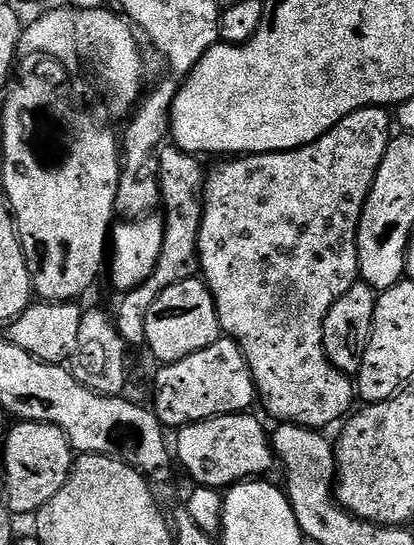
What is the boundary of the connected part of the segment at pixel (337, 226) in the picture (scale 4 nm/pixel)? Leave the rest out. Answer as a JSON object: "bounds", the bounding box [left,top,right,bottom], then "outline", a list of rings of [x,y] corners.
{"bounds":[198,106,392,430],"outline":[[[382,106],[361,108],[348,114],[348,118],[344,118],[332,130],[325,132],[316,142],[305,144],[296,152],[265,152],[259,156],[242,154],[237,158],[227,159],[230,160],[227,164],[220,165],[211,176],[209,173],[204,180],[202,225],[198,235],[200,276],[210,288],[212,298],[216,302],[216,314],[220,318],[223,333],[242,348],[244,358],[252,370],[254,387],[260,397],[260,404],[266,407],[268,415],[275,416],[275,421],[283,424],[299,424],[301,428],[326,430],[329,424],[336,423],[335,425],[337,425],[356,404],[355,381],[347,373],[340,371],[326,357],[326,351],[322,345],[324,322],[328,310],[334,305],[334,302],[344,294],[348,294],[350,287],[359,283],[360,280],[358,275],[358,227],[362,217],[362,207],[366,204],[368,194],[374,185],[376,170],[380,170],[380,162],[384,162],[384,154],[392,139],[392,131],[390,132],[392,116],[391,113],[389,116],[386,112],[389,111]]]}

